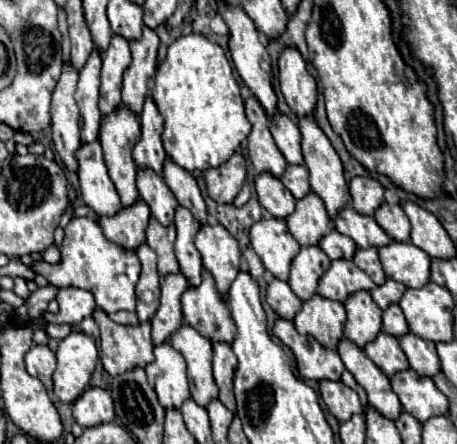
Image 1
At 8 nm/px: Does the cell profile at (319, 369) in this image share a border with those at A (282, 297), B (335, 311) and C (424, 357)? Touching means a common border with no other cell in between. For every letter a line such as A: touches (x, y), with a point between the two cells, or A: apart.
A: touches (284, 318)
B: touches (312, 337)
C: apart

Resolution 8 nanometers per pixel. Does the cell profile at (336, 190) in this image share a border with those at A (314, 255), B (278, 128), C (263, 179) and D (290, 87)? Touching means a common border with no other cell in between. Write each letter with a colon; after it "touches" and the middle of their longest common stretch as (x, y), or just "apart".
A: apart
B: touches (300, 139)
C: apart
D: touches (302, 116)

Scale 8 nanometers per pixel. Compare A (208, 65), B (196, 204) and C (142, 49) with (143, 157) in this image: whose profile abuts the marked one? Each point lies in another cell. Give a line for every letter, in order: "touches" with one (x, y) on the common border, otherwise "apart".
A: touches (163, 124)
B: touches (163, 165)
C: touches (143, 105)

